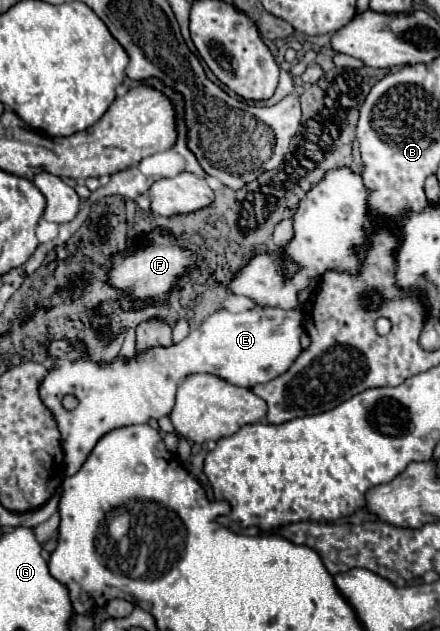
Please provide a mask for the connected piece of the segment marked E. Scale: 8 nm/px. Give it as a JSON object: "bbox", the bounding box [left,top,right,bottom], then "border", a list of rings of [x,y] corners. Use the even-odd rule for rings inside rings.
{"bbox":[41,307,303,475],"border":[[[257,307],[251,311],[241,311],[241,313],[231,313],[231,311],[215,311],[213,315],[207,317],[207,321],[201,323],[201,327],[195,327],[189,337],[185,337],[179,345],[171,347],[155,347],[149,349],[143,355],[133,357],[129,363],[123,359],[117,359],[111,365],[101,365],[93,363],[85,351],[83,345],[71,347],[69,341],[53,341],[49,347],[49,353],[57,357],[57,367],[49,371],[49,375],[41,383],[41,399],[43,403],[51,409],[51,413],[57,419],[61,437],[63,437],[63,449],[65,449],[65,463],[67,463],[67,475],[73,475],[79,471],[95,443],[109,431],[125,425],[135,425],[135,423],[147,423],[149,419],[161,419],[171,413],[175,405],[175,391],[179,381],[185,375],[191,373],[213,373],[233,385],[239,387],[255,387],[259,383],[267,383],[287,371],[291,363],[299,357],[301,353],[301,339],[303,335],[303,313],[301,309],[281,309],[281,307]],[[65,395],[73,395],[79,399],[79,405],[73,411],[63,409],[61,401]]]}

